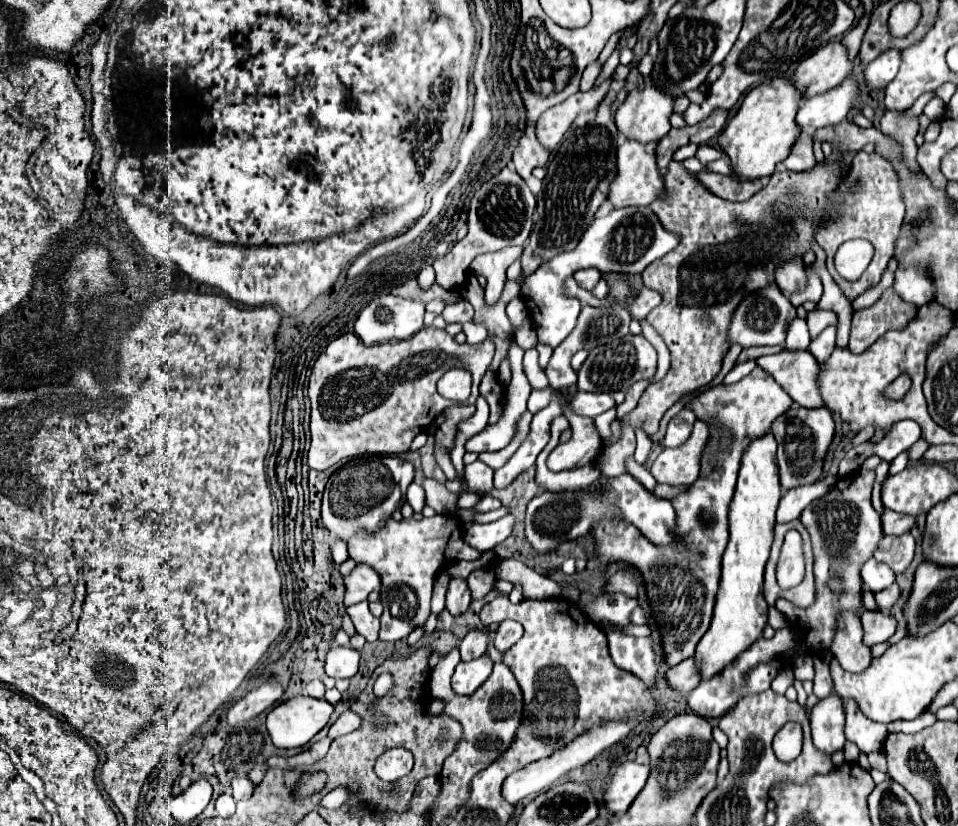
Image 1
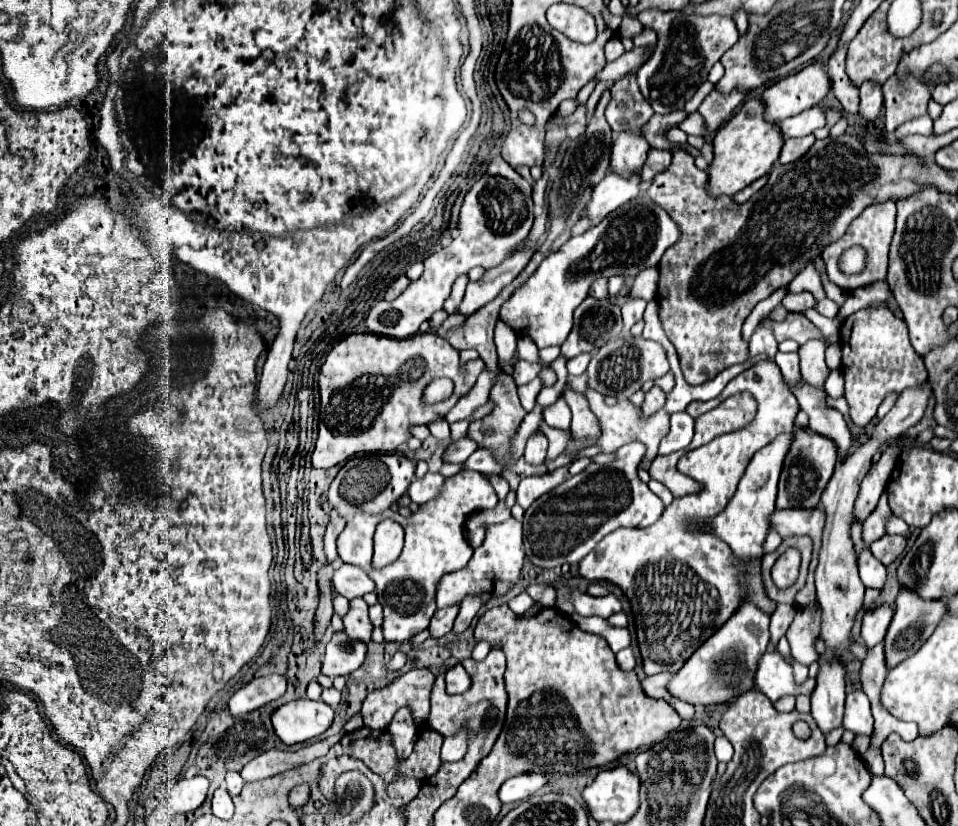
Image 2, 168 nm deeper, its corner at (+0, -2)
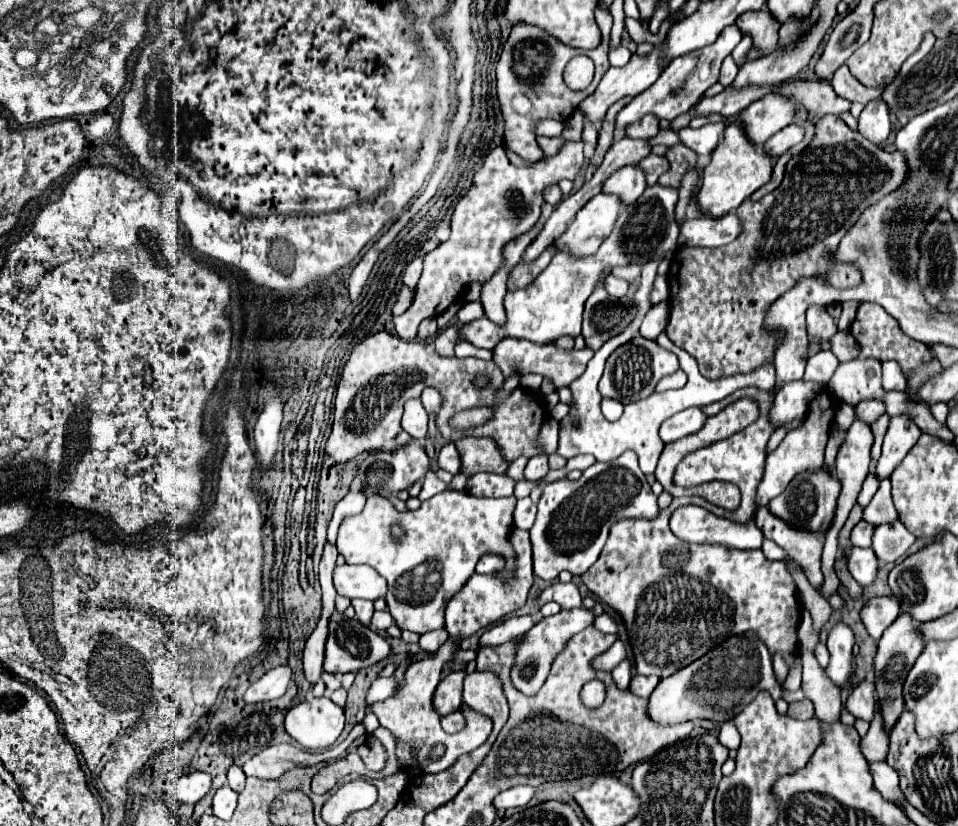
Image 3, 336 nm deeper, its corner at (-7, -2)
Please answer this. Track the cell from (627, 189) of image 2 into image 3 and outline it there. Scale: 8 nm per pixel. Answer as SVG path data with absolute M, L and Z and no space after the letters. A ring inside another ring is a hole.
M597 194L591 198L569 224L569 228L553 242L559 252L567 252L573 258L585 258L599 250L603 238L611 234L619 216L621 202L611 194Z

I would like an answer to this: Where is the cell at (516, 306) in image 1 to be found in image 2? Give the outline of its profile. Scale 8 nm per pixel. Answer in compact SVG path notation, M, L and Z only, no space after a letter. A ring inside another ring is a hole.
M462 438L462 440L454 442L454 444L448 448L446 462L454 462L454 464L464 462L464 460L468 460L468 456L474 454L478 448L480 448L480 446L476 446L476 442L472 442L472 440L468 440L468 438Z

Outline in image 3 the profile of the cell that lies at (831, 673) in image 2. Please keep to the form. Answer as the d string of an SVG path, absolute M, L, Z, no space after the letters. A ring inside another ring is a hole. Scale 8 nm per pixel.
M837 622L831 630L829 630L829 638L827 638L827 648L831 654L831 662L827 666L827 676L833 680L835 686L843 688L851 676L851 662L853 662L853 632L845 622Z

